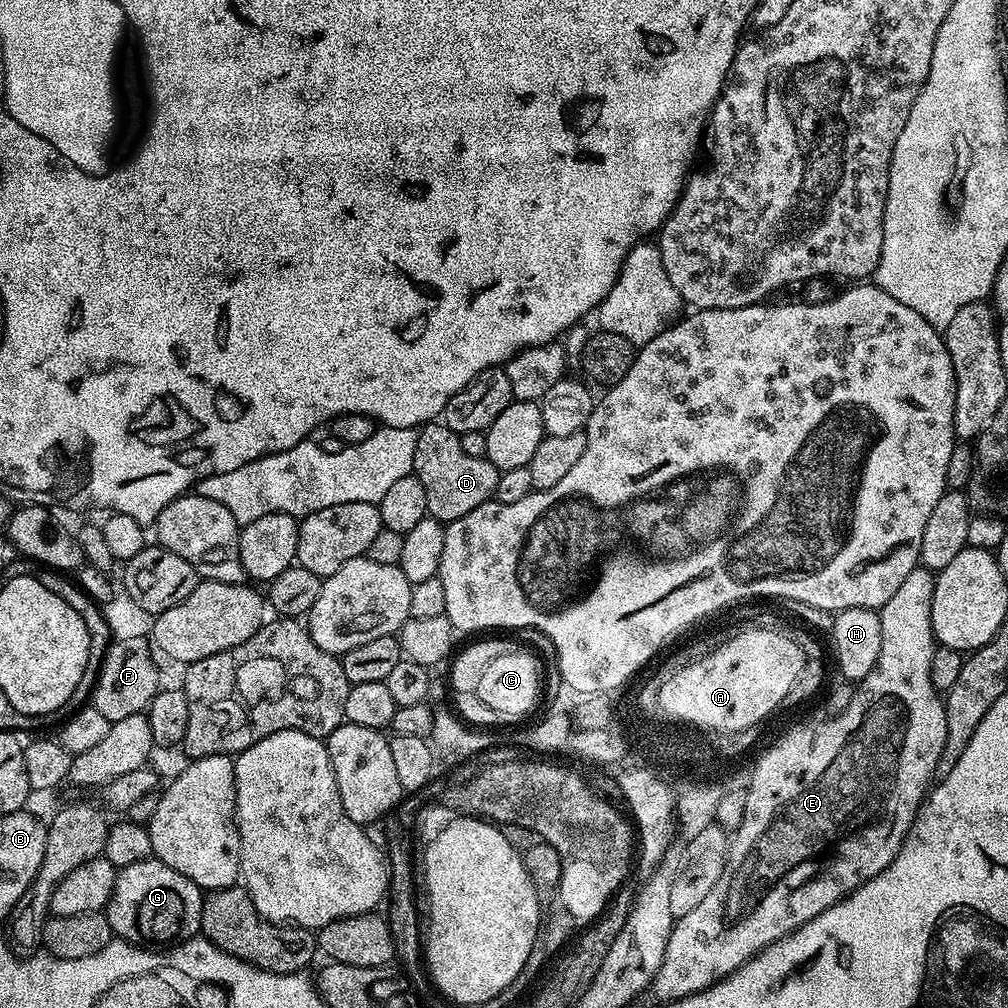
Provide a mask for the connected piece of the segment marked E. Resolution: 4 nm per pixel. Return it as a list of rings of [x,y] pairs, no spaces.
[[[918,566],[910,570],[910,574],[906,574],[906,579],[898,585],[898,590],[894,590],[890,602],[886,602],[878,610],[882,622],[882,650],[878,654],[878,662],[874,670],[870,670],[870,674],[866,674],[866,678],[855,685],[855,692],[846,710],[837,716],[822,719],[821,724],[804,724],[801,728],[790,729],[777,744],[770,745],[757,758],[756,765],[752,768],[752,781],[746,784],[748,797],[745,816],[742,818],[741,825],[734,831],[731,837],[732,842],[730,841],[727,845],[728,856],[722,860],[718,882],[710,890],[710,894],[706,894],[706,898],[690,914],[686,914],[685,917],[673,923],[672,933],[666,942],[666,954],[662,958],[662,966],[657,970],[654,981],[655,991],[660,991],[661,1001],[681,1000],[714,986],[719,980],[725,980],[730,974],[734,974],[744,964],[754,959],[759,952],[769,948],[784,936],[797,932],[803,924],[818,918],[822,910],[834,906],[844,897],[849,896],[855,888],[862,887],[870,878],[882,874],[882,870],[886,870],[886,866],[894,862],[902,842],[912,829],[912,823],[916,821],[916,815],[924,802],[924,797],[930,791],[930,785],[933,783],[932,775],[935,774],[936,768],[938,772],[941,767],[946,746],[946,710],[943,699],[930,682],[930,658],[936,653],[938,647],[930,618],[935,585],[936,573],[928,568]]]

